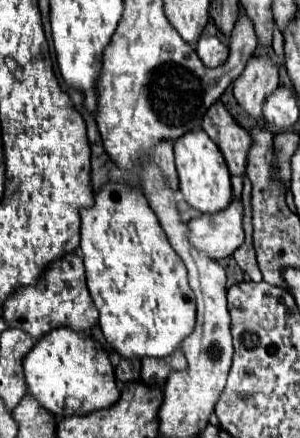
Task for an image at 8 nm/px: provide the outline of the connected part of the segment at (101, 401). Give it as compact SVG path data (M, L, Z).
M70 327L54 329L38 339L32 351L24 357L24 375L28 393L32 393L32 397L36 397L36 401L50 413L60 417L88 415L110 407L120 397L108 351L92 335L76 333Z

